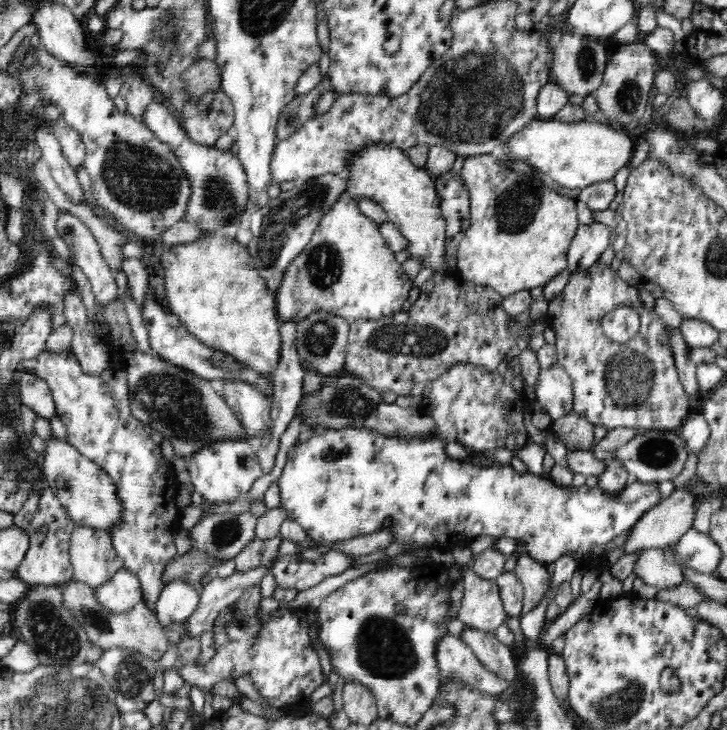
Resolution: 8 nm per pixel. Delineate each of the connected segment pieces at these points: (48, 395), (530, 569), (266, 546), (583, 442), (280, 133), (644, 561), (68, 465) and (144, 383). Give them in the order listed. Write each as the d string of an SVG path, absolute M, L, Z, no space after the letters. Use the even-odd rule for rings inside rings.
M22 371L19 385L18 396L22 403L34 410L37 416L50 420L57 415L52 391L45 380L32 372Z
M525 553L517 557L514 572L523 584L524 608L522 615L524 615L536 609L536 606L541 604L546 596L550 573L545 563L537 561Z
M280 533L270 540L260 540L254 537L236 556L236 571L246 572L260 565L274 564L281 540Z
M570 412L552 421L550 429L565 444L567 450L588 450L594 444L594 427L581 414Z
M330 74L305 95L295 96L284 108L277 121L277 141L288 139L296 133L315 114L314 106L320 102L322 94L331 89Z
M651 548L640 551L631 569L637 577L657 590L674 588L685 581L683 568L671 549Z
M50 440L46 442L46 456L41 471L49 487L58 497L77 526L99 528L108 532L121 516L120 499L116 498L116 485L95 462L80 454L69 442Z
M136 350L123 354L127 361L127 381L131 392L131 413L144 427L160 432L170 440L173 452L190 460L198 448L216 440L247 440L244 425L224 398L216 394L212 384L202 377L168 361Z

